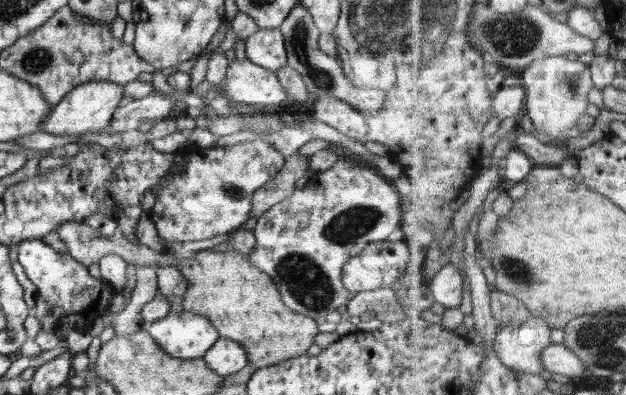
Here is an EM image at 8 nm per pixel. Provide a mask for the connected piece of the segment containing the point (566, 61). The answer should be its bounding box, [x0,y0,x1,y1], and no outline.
[522,56,597,143]

